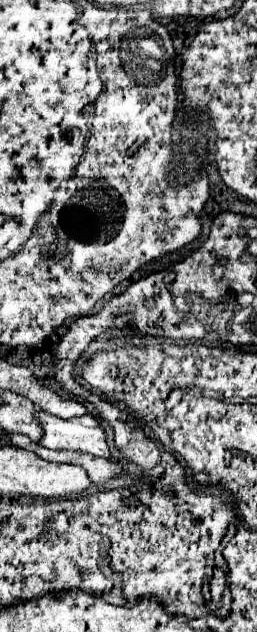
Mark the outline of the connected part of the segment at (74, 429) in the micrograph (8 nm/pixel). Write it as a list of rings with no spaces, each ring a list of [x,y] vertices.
[[[40,410],[36,416],[42,428],[42,438],[38,440],[40,446],[52,448],[52,450],[64,450],[64,448],[82,450],[94,456],[110,458],[110,452],[104,440],[104,430],[92,414],[64,420]]]

